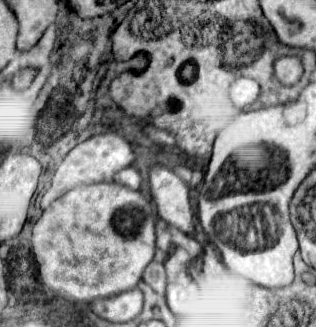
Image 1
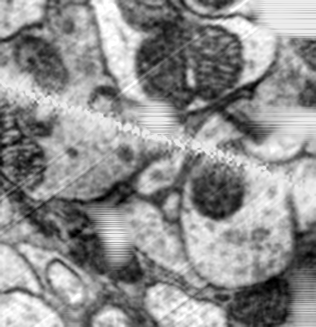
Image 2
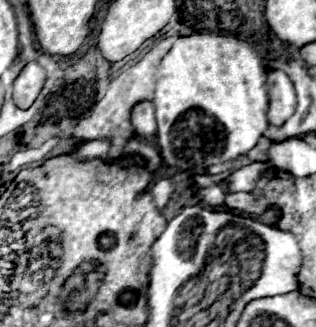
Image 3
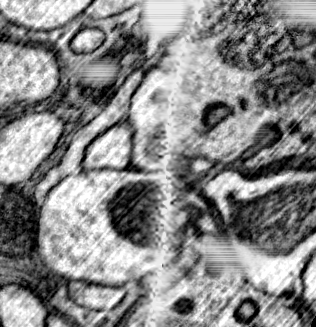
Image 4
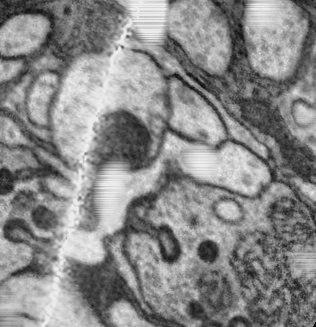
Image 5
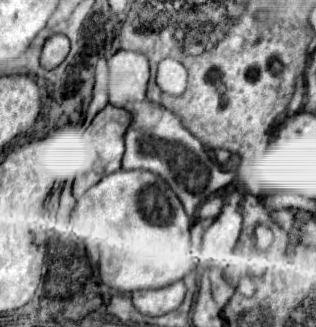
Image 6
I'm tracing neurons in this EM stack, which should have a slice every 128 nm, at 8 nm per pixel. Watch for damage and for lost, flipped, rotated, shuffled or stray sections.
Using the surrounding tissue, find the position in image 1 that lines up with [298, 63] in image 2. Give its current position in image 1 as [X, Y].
[266, 303]

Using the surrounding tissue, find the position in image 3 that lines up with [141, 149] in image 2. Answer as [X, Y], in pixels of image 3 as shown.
[135, 184]

